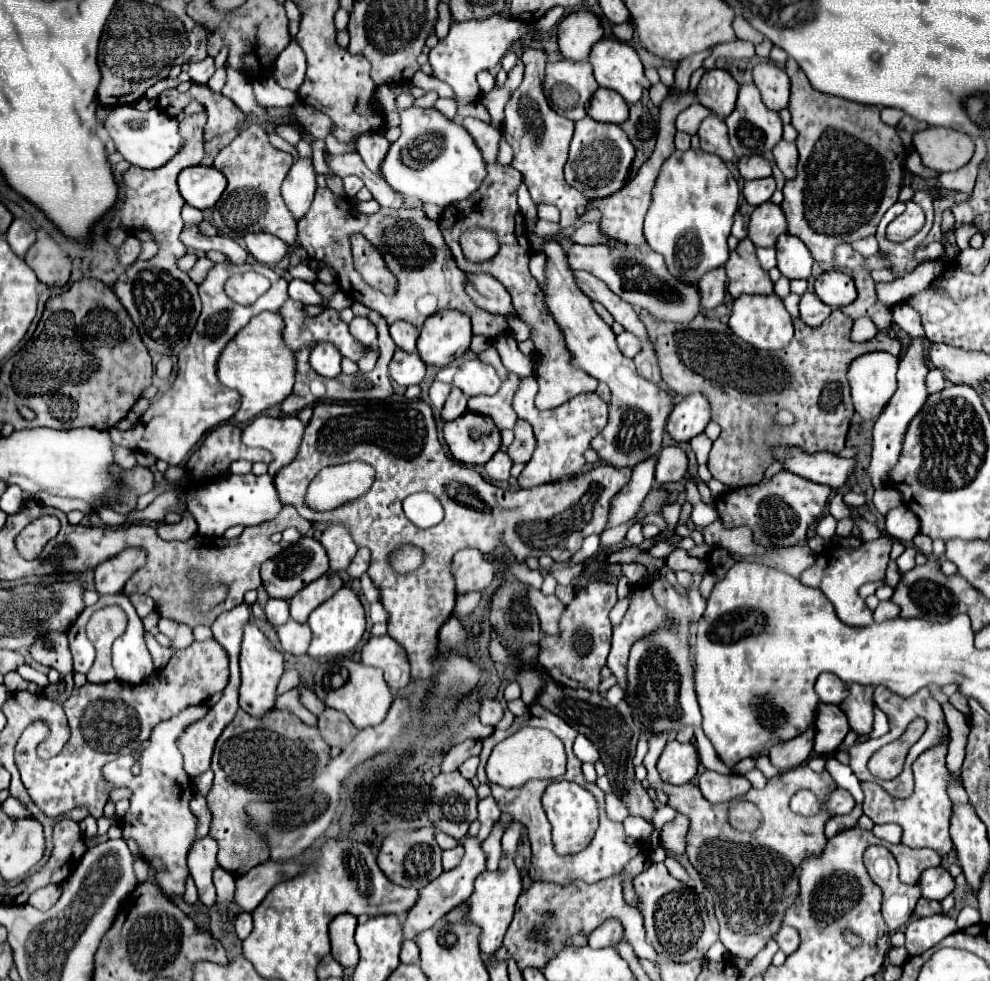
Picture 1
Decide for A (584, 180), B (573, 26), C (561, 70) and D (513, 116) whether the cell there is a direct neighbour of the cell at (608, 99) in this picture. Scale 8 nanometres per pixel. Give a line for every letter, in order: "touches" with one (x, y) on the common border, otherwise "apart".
A: touches (600, 121)
B: apart
C: touches (589, 100)
D: apart

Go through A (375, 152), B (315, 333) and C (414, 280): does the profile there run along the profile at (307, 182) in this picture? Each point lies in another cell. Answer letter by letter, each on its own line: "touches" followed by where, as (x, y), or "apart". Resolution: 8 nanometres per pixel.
A: apart
B: apart
C: touches (309, 205)

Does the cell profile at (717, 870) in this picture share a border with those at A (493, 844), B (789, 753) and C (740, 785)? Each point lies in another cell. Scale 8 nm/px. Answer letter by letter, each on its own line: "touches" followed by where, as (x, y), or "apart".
A: apart
B: touches (793, 768)
C: touches (706, 798)

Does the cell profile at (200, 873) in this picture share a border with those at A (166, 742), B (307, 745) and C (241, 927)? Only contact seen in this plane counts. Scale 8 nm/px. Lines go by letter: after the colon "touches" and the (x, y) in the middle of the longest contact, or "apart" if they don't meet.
A: touches (187, 856)
B: touches (217, 848)
C: apart

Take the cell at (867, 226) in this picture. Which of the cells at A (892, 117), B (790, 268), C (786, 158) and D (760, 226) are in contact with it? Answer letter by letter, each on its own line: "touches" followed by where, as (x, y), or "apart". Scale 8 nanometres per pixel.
A: touches (882, 120)
B: touches (804, 244)
C: touches (797, 161)
D: touches (785, 217)

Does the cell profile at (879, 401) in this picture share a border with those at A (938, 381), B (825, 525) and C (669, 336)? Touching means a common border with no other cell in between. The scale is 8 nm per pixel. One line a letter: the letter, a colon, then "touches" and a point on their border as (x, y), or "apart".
A: apart
B: apart
C: touches (852, 361)

